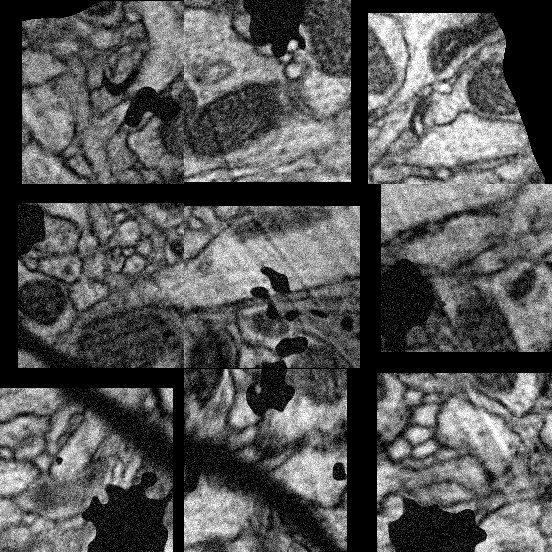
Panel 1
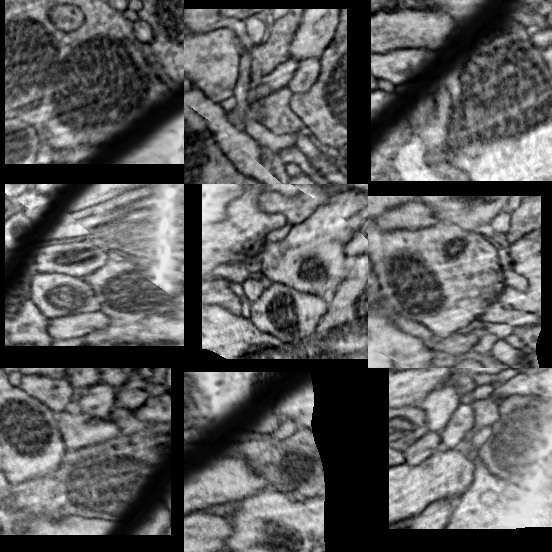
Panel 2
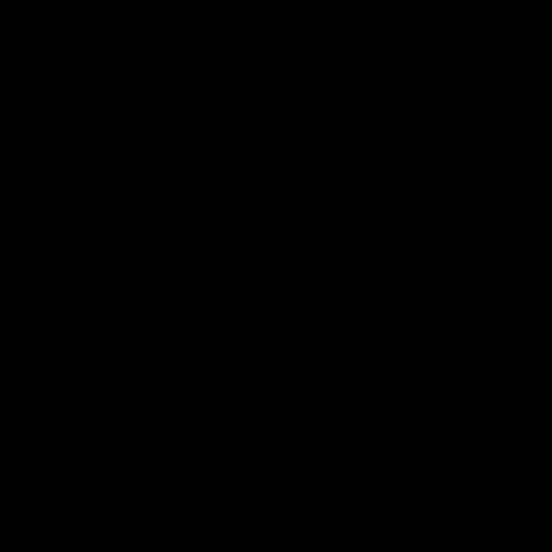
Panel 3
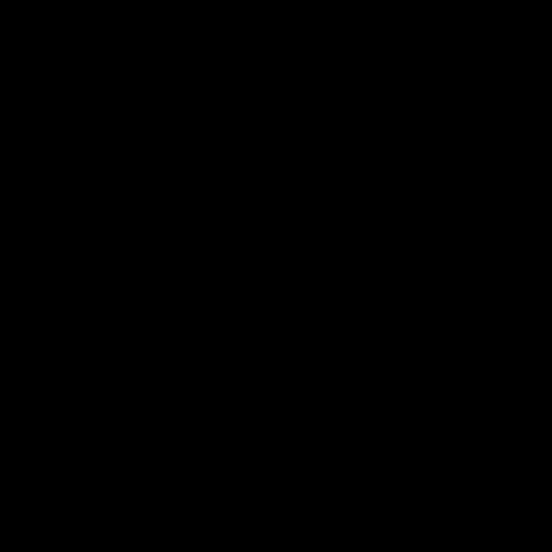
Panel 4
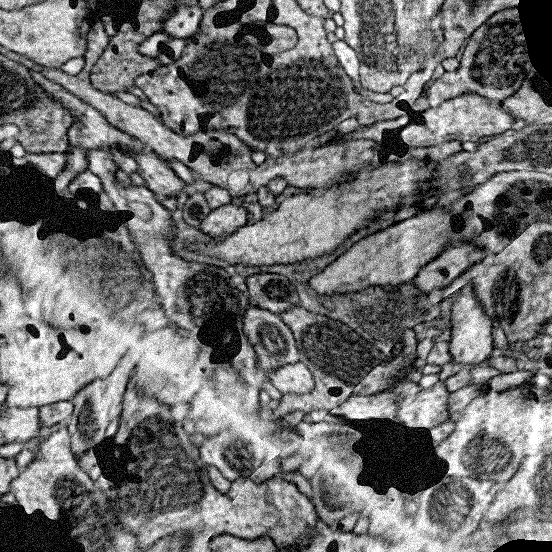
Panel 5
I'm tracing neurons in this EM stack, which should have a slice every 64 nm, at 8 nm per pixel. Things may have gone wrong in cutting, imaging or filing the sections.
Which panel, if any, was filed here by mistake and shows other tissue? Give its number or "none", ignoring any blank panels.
none

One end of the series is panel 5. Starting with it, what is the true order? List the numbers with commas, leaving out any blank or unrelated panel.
5, 2, 1

